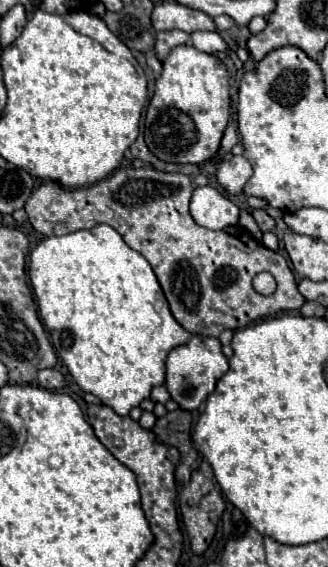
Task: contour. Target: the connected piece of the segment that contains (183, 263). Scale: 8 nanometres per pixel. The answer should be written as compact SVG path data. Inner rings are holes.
M130 167L130 169L118 169L104 181L90 185L90 187L68 189L68 187L62 187L60 183L46 181L30 195L24 209L28 213L32 227L38 233L48 235L48 237L64 235L64 233L72 233L72 231L80 231L80 229L92 229L98 223L106 223L106 225L114 227L134 251L142 253L148 259L148 263L152 265L152 269L164 289L164 295L170 303L172 315L188 333L202 335L202 337L218 337L224 329L236 331L254 319L270 317L278 311L300 309L304 305L304 297L298 291L296 279L294 279L286 259L278 251L272 251L272 249L260 245L242 227L240 227L240 235L238 233L234 235L230 231L228 233L212 231L212 229L204 229L200 225L196 225L188 211L192 191L194 191L194 187L192 187L192 181L188 175L164 173L164 171L156 171L152 167L142 167L142 169ZM260 271L268 271L274 275L276 283L278 283L278 289L274 295L264 297L254 291L252 279Z

